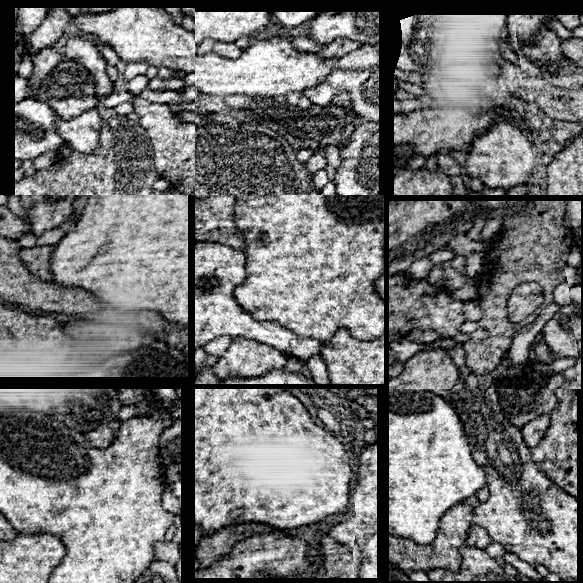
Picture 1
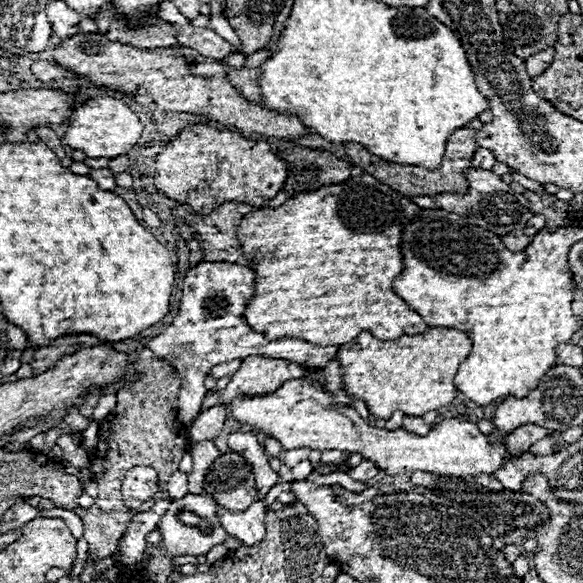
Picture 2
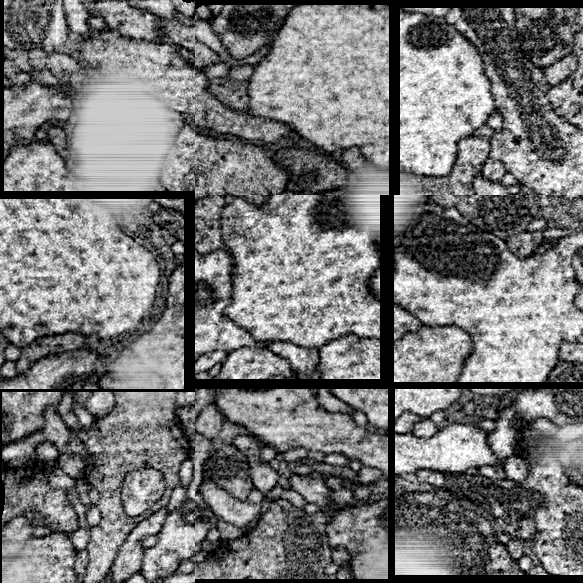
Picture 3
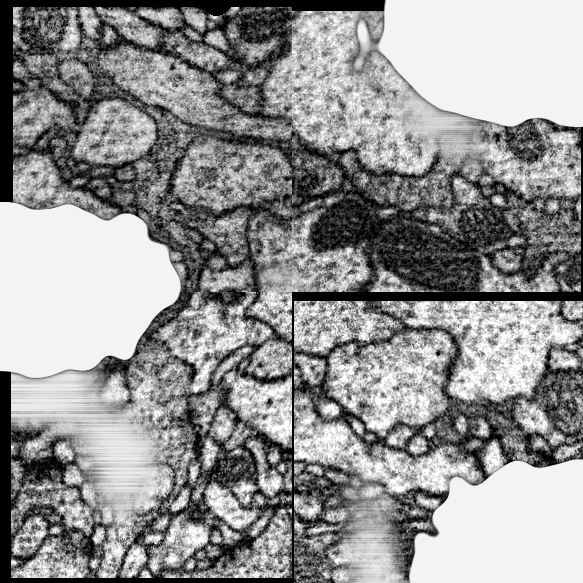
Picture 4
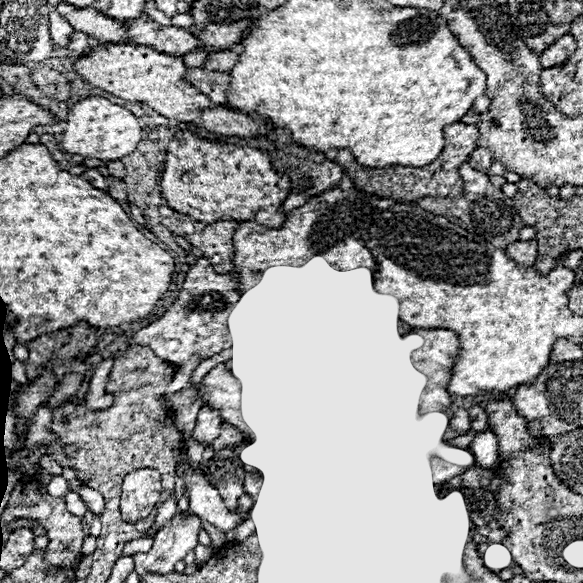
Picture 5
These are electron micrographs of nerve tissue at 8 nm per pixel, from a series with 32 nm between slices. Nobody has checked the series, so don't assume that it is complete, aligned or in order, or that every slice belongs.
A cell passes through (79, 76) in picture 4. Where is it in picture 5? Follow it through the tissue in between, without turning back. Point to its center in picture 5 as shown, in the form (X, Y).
(51, 83)

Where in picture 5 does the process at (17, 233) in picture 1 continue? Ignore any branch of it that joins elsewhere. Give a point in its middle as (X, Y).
(142, 30)

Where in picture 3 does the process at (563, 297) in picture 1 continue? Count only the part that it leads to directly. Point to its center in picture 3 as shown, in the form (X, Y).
(179, 494)

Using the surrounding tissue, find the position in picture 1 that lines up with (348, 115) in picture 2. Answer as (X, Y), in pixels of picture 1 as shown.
(144, 285)

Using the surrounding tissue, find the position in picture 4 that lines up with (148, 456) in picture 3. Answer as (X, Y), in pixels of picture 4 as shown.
(159, 450)

